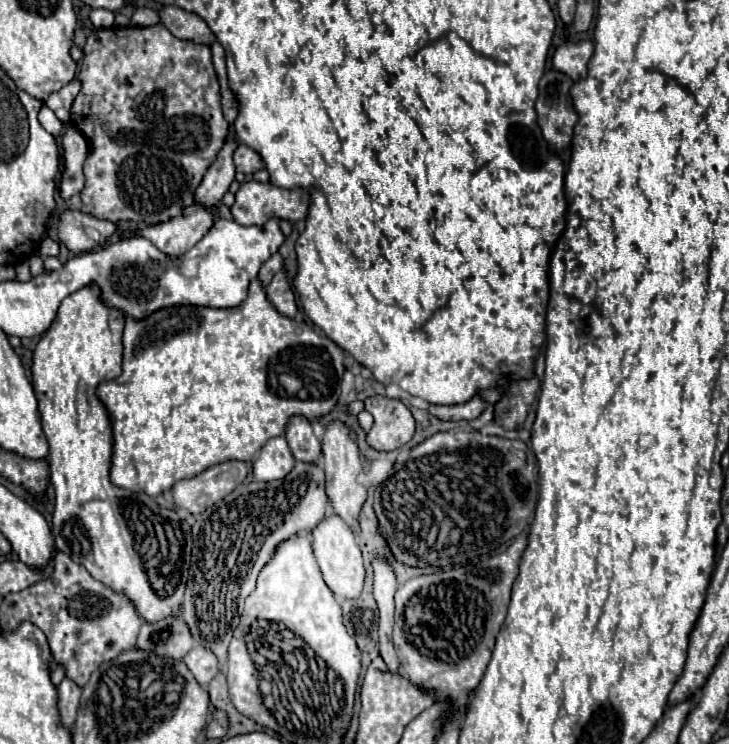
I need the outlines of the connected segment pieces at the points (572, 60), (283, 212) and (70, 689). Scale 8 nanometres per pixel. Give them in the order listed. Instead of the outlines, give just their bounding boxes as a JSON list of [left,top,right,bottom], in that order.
[[553,40,593,80],[231,180,309,226],[59,676,81,728]]

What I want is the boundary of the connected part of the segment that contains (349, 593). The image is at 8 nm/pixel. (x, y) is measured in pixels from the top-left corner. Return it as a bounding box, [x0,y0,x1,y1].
[311,514,365,600]

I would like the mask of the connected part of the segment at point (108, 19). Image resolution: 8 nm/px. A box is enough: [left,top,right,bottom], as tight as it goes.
[89,8,115,28]

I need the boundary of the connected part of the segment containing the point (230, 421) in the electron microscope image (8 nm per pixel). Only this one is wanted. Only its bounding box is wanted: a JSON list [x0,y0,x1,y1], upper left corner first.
[95,280,343,496]

